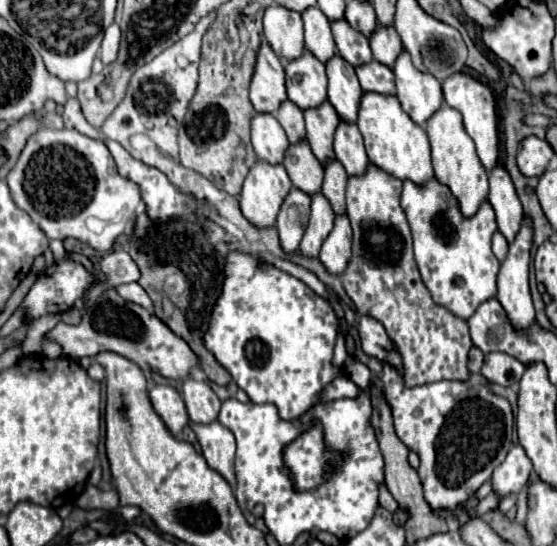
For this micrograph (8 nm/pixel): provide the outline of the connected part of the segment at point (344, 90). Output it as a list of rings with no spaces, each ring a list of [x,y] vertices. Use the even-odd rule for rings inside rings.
[[[341,56],[331,58],[325,66],[329,78],[329,102],[343,122],[355,124],[359,114],[359,98],[363,98],[355,68],[347,64]]]

